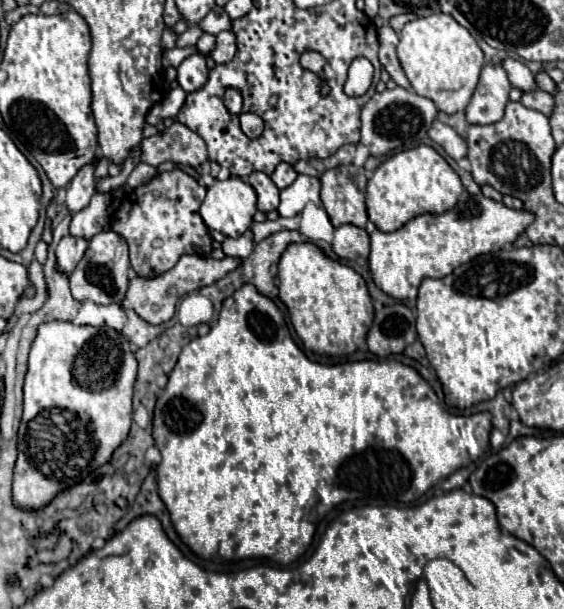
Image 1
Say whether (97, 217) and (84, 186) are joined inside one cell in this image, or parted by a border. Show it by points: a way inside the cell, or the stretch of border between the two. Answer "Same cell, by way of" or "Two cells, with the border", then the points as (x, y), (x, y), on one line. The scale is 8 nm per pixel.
Two cells, with the border (72, 214), (78, 213), (79, 211), (85, 209), (85, 207), (88, 207), (89, 203), (91, 202), (91, 199), (93, 198), (93, 195), (96, 192)

